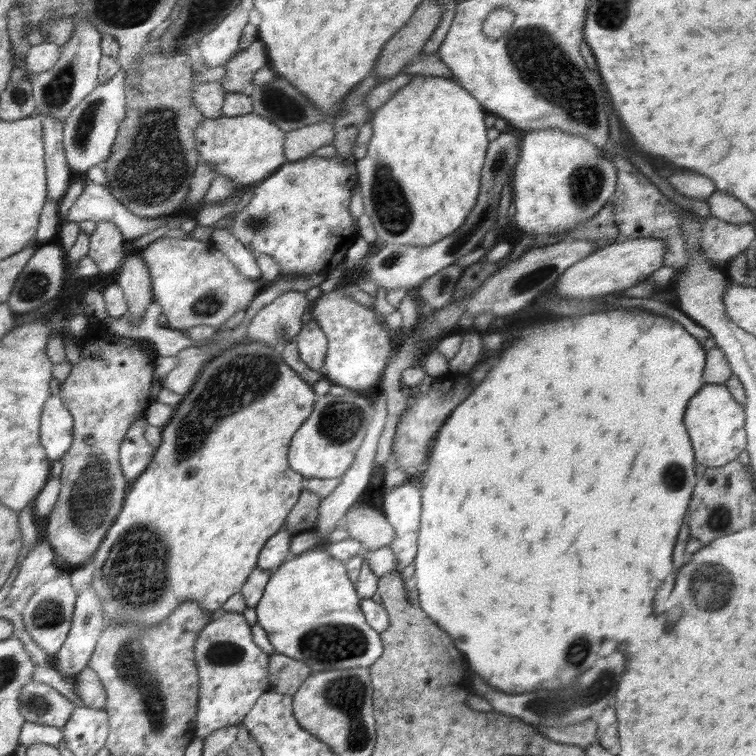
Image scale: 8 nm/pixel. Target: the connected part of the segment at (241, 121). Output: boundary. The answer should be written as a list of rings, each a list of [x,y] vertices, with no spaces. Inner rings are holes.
[[[254,112],[216,119],[205,118],[195,130],[200,161],[206,161],[218,175],[229,176],[244,187],[256,185],[287,162],[284,154],[286,133],[269,118]]]

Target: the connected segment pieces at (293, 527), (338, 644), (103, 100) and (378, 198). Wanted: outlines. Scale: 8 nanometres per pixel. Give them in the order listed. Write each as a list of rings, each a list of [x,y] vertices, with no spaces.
[[[302,489],[299,499],[288,513],[282,526],[291,537],[295,537],[307,530],[312,530],[317,521],[321,498],[313,492]]]
[[[315,546],[300,554],[290,555],[290,558],[271,572],[255,611],[257,623],[266,631],[276,653],[295,658],[309,667],[314,662],[336,664],[342,660],[342,668],[368,669],[383,653],[383,644],[379,632],[366,622],[360,603],[361,598],[357,595],[354,582],[348,578],[345,563],[334,558],[325,546]]]
[[[120,70],[104,84],[99,84],[63,123],[63,145],[72,172],[86,173],[92,166],[101,166],[114,149],[120,126],[126,117],[125,72]]]
[[[413,75],[408,84],[397,90],[396,94],[392,95],[392,98],[389,98],[373,113],[370,122],[373,130],[372,138],[369,140],[367,153],[362,158],[356,160],[355,167],[357,170],[357,182],[361,188],[360,195],[362,195],[363,200],[363,214],[372,221],[378,240],[383,240],[389,245],[430,246],[447,237],[448,234],[452,234],[452,232],[463,225],[469,210],[472,210],[472,207],[476,204],[478,194],[480,194],[480,171],[489,145],[486,137],[486,124],[484,123],[485,113],[486,110],[478,102],[478,99],[474,98],[456,80],[424,75]]]

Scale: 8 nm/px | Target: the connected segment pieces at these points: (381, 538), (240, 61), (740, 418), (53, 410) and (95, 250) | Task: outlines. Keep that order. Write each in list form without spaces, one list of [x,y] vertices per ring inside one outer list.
[[[357,501],[343,516],[340,526],[347,529],[348,535],[362,543],[364,549],[378,550],[389,546],[394,539],[394,530],[382,510],[366,506]]]
[[[256,40],[224,66],[227,71],[221,85],[226,93],[245,92],[254,73],[267,66],[266,48],[262,41]]]
[[[705,384],[690,399],[684,425],[691,440],[696,464],[707,468],[716,468],[738,460],[740,452],[747,447],[747,435],[744,429],[746,414],[723,384]]]
[[[56,391],[50,395],[50,400],[44,403],[44,450],[48,450],[47,457],[53,461],[60,460],[74,440],[74,419],[64,407]]]
[[[98,221],[96,228],[92,232],[92,235],[89,236],[89,253],[87,256],[93,258],[98,265],[98,276],[110,276],[120,266],[120,260],[122,260],[124,255],[123,248],[126,240],[120,232],[120,229],[113,222]]]

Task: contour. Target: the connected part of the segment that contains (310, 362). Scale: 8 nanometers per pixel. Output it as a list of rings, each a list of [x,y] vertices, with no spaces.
[[[314,321],[303,325],[295,336],[299,357],[312,370],[322,370],[327,353],[327,338],[322,329]]]

